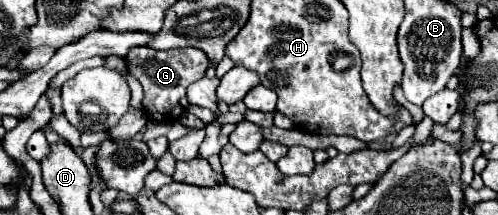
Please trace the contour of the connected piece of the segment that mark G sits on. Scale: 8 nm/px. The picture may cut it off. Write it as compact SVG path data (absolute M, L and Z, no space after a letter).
M135 47L125 57L127 71L139 79L143 85L145 97L143 97L143 111L151 121L157 123L173 123L183 113L183 107L179 105L179 99L185 97L185 89L189 83L199 81L209 65L209 59L199 49L167 49L157 51L151 47Z

